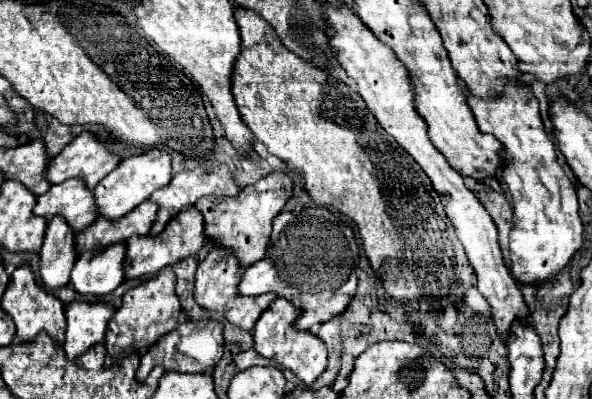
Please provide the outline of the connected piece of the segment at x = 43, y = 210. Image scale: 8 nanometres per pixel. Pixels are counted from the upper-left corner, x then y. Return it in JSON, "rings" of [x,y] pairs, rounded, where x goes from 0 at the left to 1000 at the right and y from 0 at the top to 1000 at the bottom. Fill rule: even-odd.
{"rings":[[[115,449],[108,459],[88,464],[74,489],[64,494],[57,539],[101,539],[111,549],[115,569],[132,584],[162,549],[162,509],[155,499],[155,479],[142,469],[139,449]]]}

